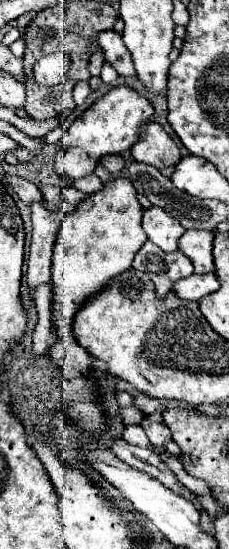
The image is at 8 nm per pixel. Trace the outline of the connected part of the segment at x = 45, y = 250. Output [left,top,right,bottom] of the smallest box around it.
[26,201,60,297]

